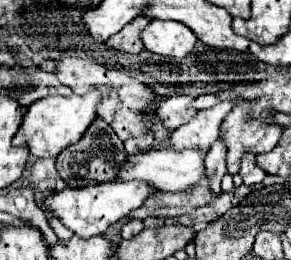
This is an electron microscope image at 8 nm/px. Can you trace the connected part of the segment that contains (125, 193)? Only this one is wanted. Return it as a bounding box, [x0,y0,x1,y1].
[46,180,156,238]

